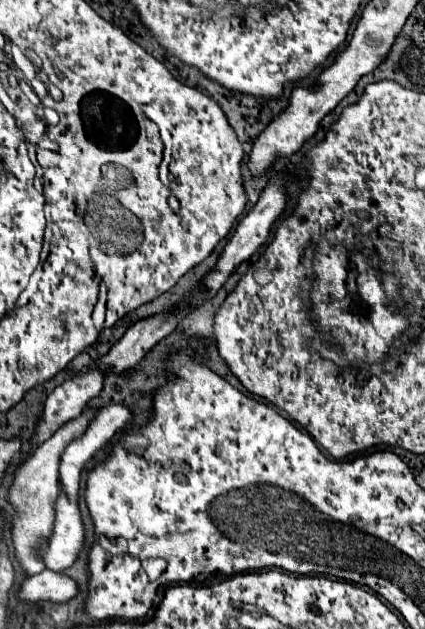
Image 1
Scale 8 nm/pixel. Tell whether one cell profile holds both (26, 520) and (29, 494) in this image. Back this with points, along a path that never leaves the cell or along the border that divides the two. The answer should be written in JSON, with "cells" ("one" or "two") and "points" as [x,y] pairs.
{"cells":"one","points":[[33,507]]}

